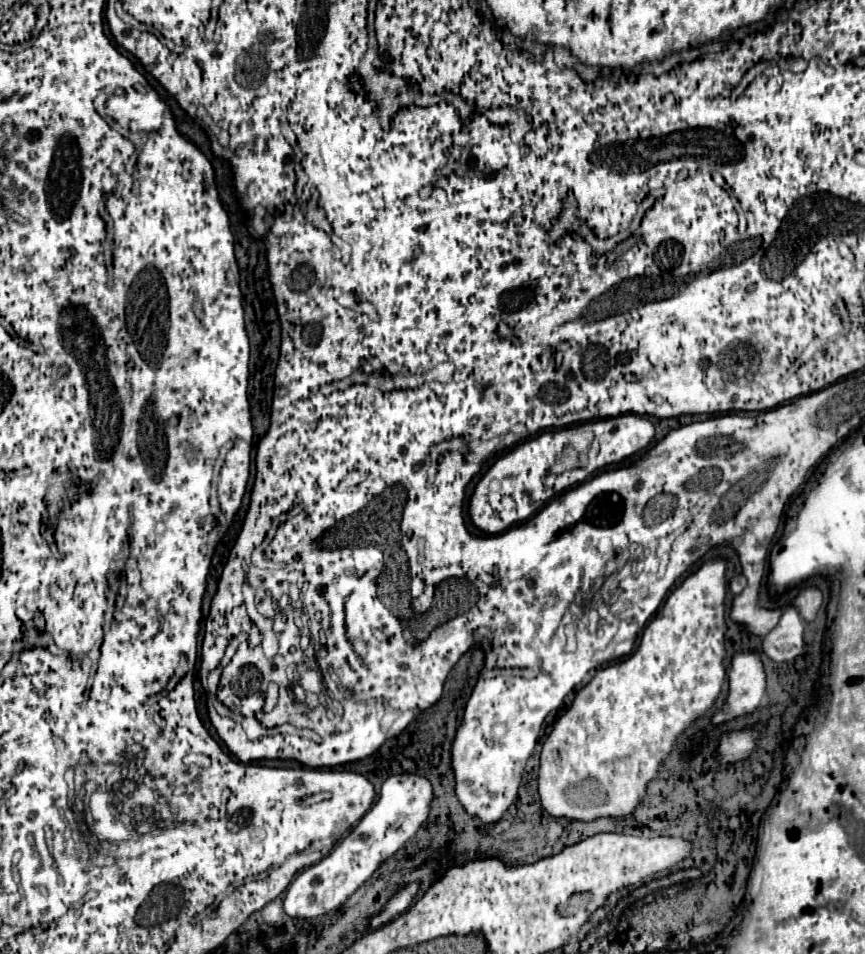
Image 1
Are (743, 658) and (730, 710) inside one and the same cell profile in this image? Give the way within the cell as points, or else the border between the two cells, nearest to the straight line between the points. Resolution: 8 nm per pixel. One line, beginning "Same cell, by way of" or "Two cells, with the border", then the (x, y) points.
Same cell, by way of (744, 678)

